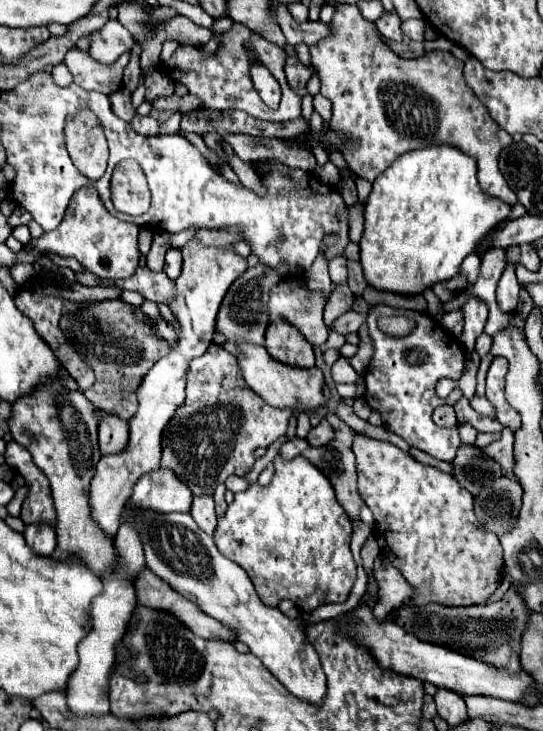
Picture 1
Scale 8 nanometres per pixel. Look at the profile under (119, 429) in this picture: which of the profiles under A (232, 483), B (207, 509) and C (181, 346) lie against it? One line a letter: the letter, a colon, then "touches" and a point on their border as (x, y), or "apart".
A: apart
B: apart
C: touches (123, 446)

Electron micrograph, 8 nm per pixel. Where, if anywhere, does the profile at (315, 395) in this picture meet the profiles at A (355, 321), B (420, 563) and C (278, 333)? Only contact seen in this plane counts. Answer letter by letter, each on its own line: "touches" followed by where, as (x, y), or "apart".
A: apart
B: apart
C: touches (285, 362)

